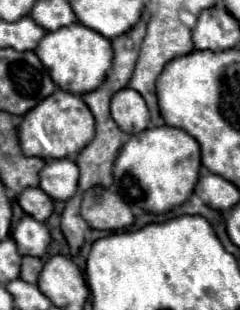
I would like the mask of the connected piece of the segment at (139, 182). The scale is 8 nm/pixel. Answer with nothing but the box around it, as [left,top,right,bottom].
[114,127,200,213]

